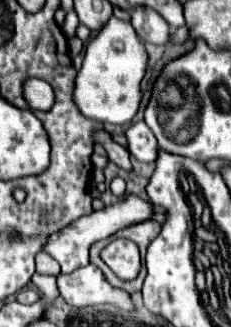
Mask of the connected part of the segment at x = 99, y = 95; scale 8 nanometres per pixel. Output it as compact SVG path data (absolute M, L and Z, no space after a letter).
M115 16L101 28L95 40L89 42L85 50L83 68L77 72L73 102L77 104L79 112L89 120L109 122L109 124L129 124L131 118L137 114L141 102L141 80L145 76L147 66L147 52L143 42L137 38L133 26L129 22L119 20Z

